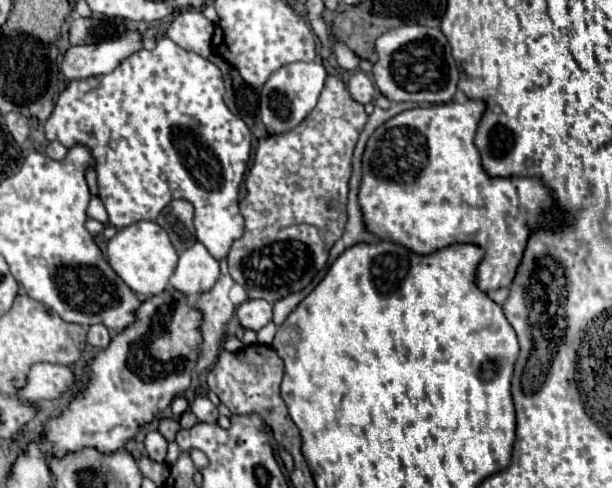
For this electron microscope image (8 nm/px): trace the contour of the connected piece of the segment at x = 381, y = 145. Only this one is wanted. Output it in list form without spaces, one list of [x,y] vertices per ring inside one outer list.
[[[482,100],[412,108],[376,128],[362,156],[364,174],[358,202],[362,204],[362,212],[366,212],[366,224],[370,224],[370,232],[380,238],[390,238],[396,244],[410,248],[412,252],[430,254],[456,242],[472,242],[482,246],[486,254],[478,266],[476,280],[480,290],[492,292],[512,284],[532,232],[538,228],[562,230],[566,226],[566,214],[554,200],[552,190],[536,176],[488,176],[482,166],[480,152],[474,144],[474,134],[484,108],[486,104]]]

